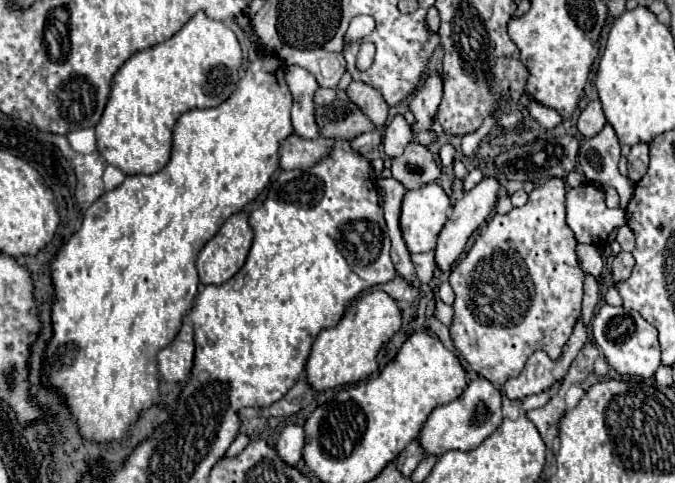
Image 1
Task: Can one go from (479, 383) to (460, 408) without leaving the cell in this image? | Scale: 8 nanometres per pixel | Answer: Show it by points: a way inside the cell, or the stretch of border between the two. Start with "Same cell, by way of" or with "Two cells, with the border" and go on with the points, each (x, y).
Same cell, by way of (463, 412)

